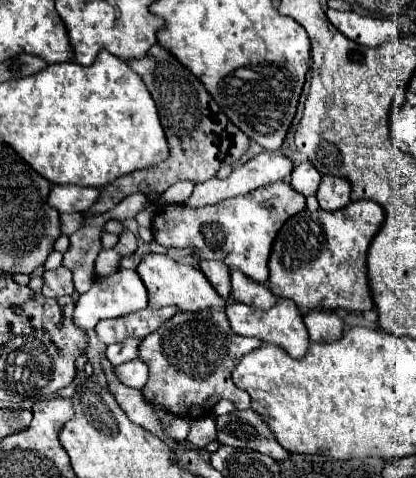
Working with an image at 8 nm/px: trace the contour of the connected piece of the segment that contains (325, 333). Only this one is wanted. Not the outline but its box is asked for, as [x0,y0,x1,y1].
[303,308,343,342]

